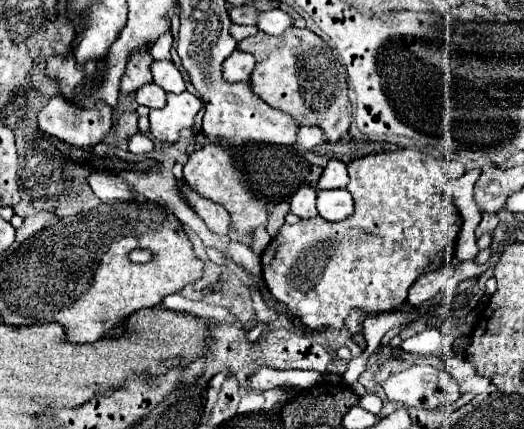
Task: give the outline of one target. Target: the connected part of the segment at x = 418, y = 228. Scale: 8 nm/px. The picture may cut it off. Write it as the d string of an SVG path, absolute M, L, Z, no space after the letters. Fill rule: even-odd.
M394 150L394 152L382 152L382 154L368 154L364 158L356 158L348 164L348 176L350 176L350 182L348 182L347 190L354 198L354 212L340 220L340 222L328 222L328 220L322 220L320 216L316 218L308 218L308 220L300 220L298 224L290 226L290 224L284 224L278 232L278 236L266 246L266 250L262 252L262 278L268 286L268 290L272 292L272 296L282 302L290 314L294 314L296 318L300 318L300 322L312 330L322 330L322 328L330 328L330 330L342 330L344 328L344 322L346 318L350 316L352 310L362 310L366 314L382 314L382 312L394 312L394 310L400 310L404 304L406 304L406 294L408 294L408 288L416 282L418 276L422 276L424 272L428 272L428 266L436 260L438 254L442 252L448 252L448 254L454 254L454 248L456 248L456 240L458 240L458 232L460 232L460 224L462 224L462 218L456 210L456 206L444 198L444 192L442 188L446 186L448 180L452 178L460 178L462 174L466 172L464 164L458 162L458 160L448 160L448 158L434 158L430 154L424 154L424 152L418 152L418 150Z

